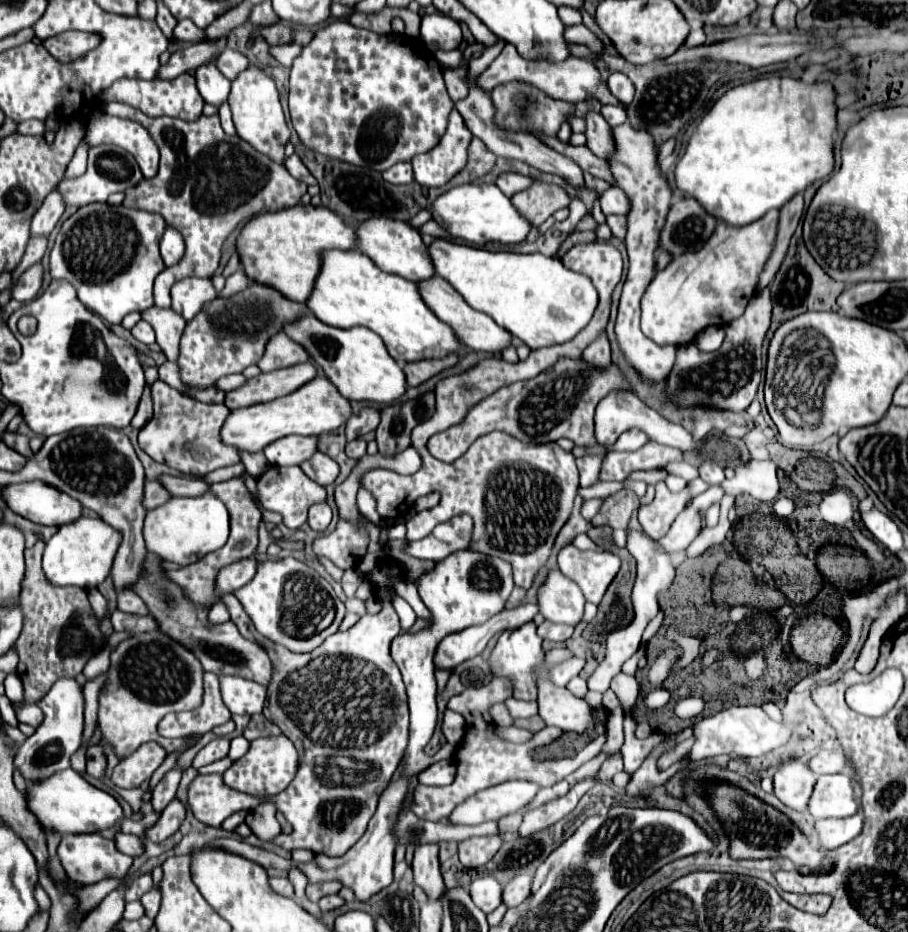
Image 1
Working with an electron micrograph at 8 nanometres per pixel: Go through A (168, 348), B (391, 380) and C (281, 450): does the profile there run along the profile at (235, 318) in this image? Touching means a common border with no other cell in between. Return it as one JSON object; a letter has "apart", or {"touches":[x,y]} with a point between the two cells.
{"A":{"touches":[179,342]},"B":{"touches":[294,320]},"C":"apart"}

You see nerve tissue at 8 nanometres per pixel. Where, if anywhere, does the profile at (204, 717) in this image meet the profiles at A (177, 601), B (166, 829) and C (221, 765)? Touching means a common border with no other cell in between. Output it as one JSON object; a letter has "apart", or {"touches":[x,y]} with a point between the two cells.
{"A":{"touches":[213,672]},"B":"apart","C":"apart"}

